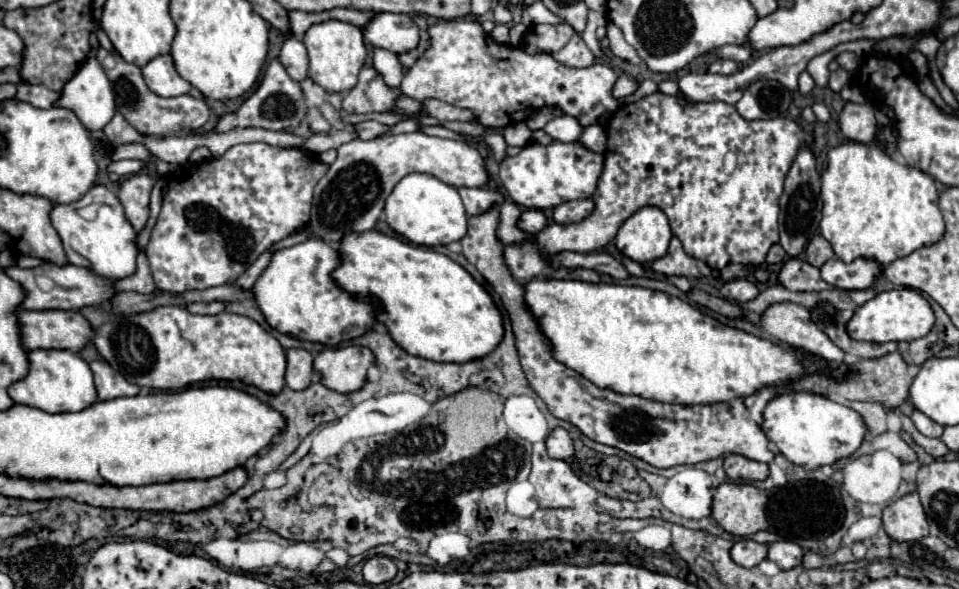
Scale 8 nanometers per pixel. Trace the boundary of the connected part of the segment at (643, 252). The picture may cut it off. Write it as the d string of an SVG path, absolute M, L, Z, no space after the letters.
M644 207L618 229L614 243L628 259L648 265L666 255L670 239L672 231L666 215L656 207Z

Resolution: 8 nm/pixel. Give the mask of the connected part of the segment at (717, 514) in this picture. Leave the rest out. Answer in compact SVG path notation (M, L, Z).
M722 483L714 491L712 517L726 533L748 537L768 527L766 521L768 495L748 483Z

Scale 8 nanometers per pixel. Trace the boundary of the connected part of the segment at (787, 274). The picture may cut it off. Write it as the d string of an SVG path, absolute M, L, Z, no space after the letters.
M790 259L780 271L780 283L792 291L824 291L834 289L820 277L820 271L806 261Z

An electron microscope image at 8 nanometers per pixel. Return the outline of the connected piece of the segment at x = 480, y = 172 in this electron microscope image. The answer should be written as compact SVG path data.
M418 131L382 135L372 141L354 139L338 149L336 161L316 185L308 227L330 245L338 243L350 231L360 233L374 229L380 213L384 211L386 197L392 193L396 183L410 173L436 175L452 187L486 187L490 179L484 157L464 141L430 137Z

